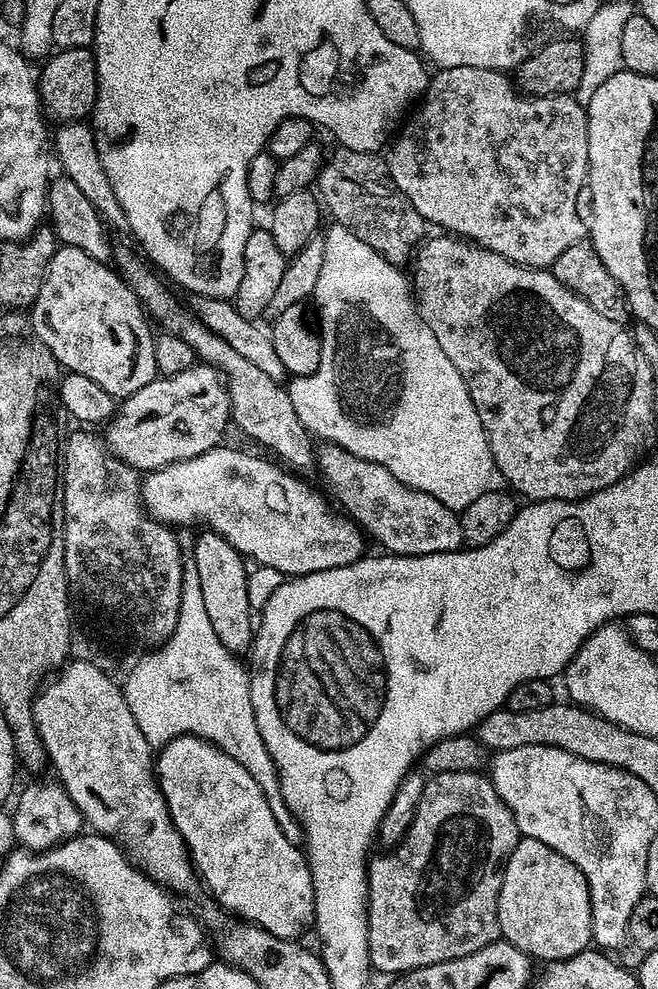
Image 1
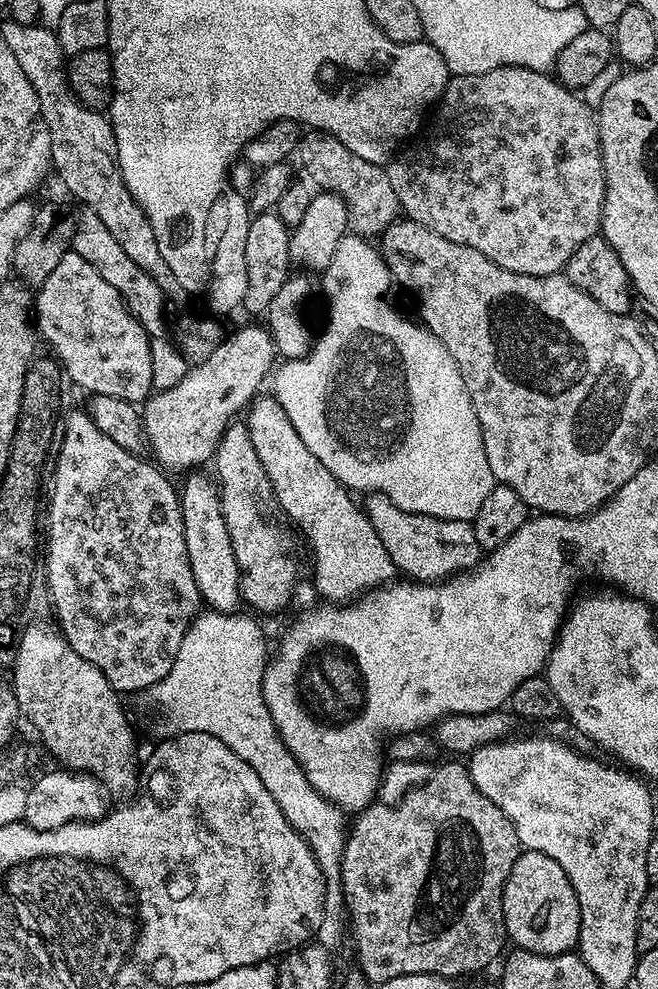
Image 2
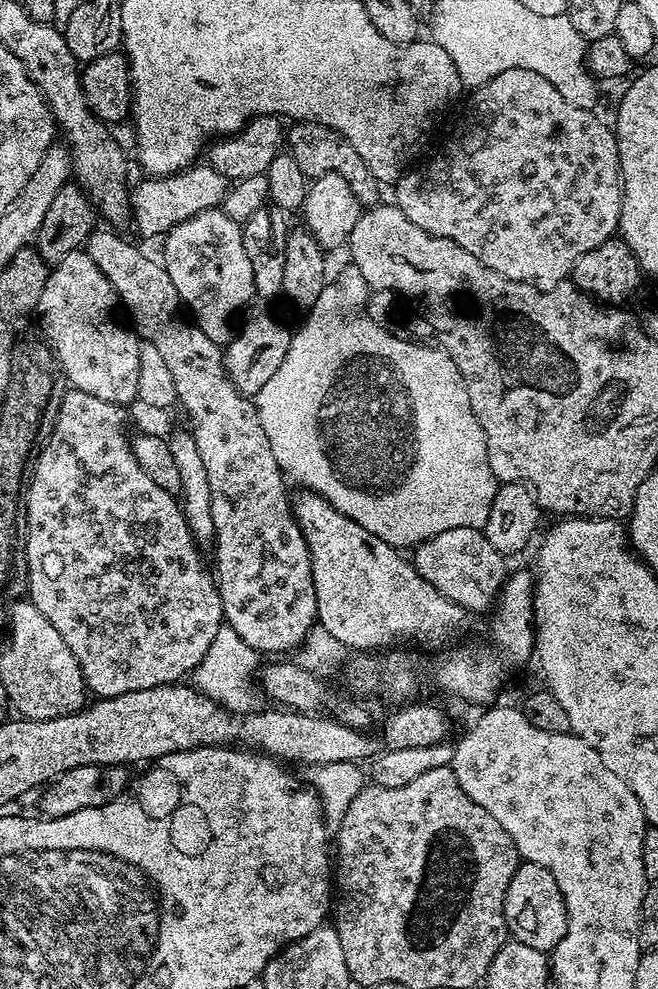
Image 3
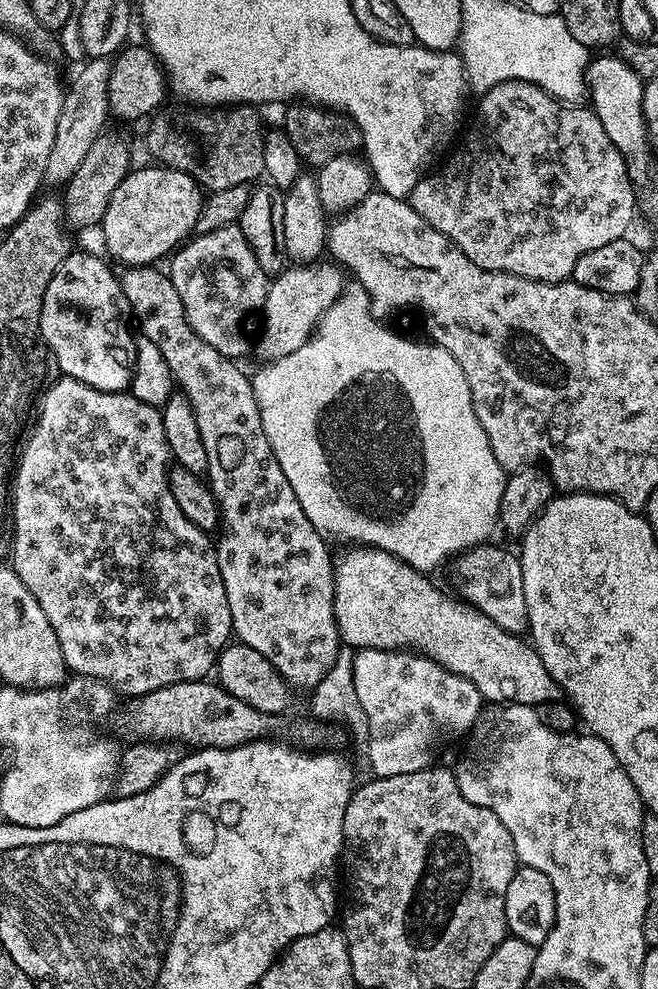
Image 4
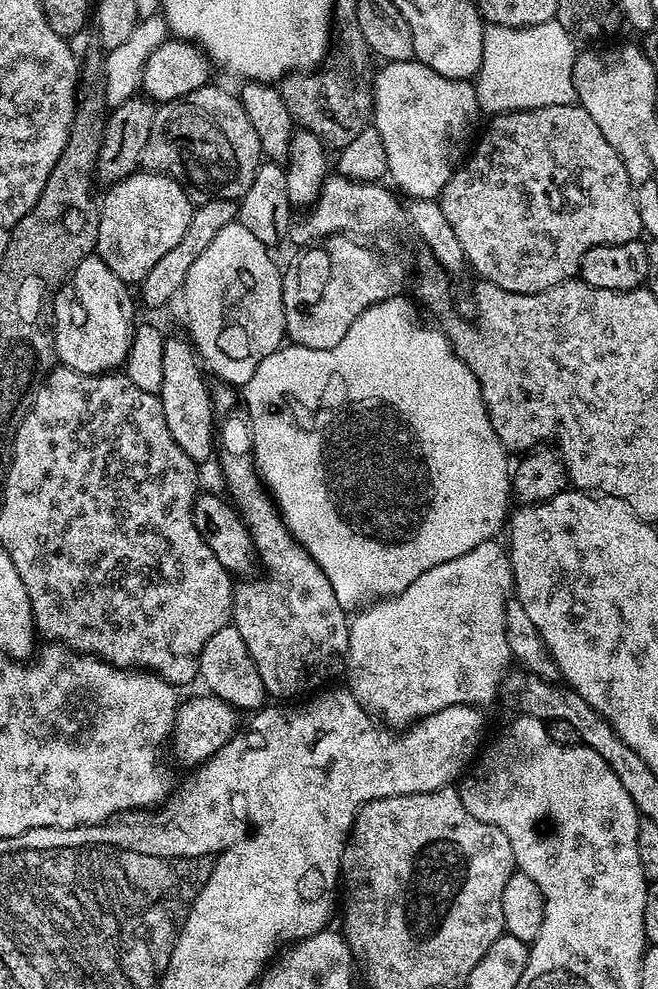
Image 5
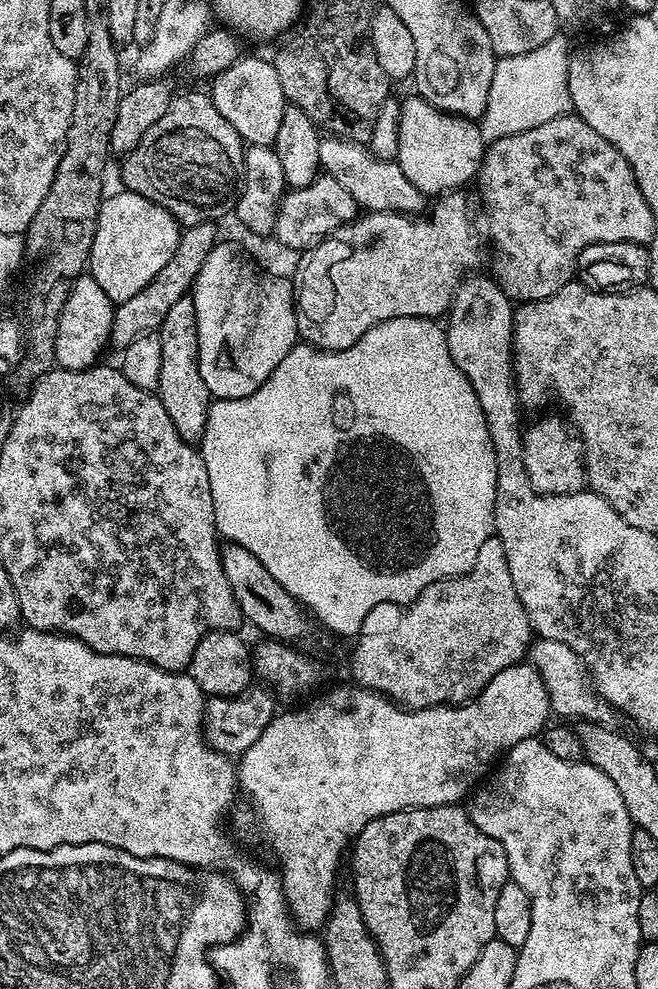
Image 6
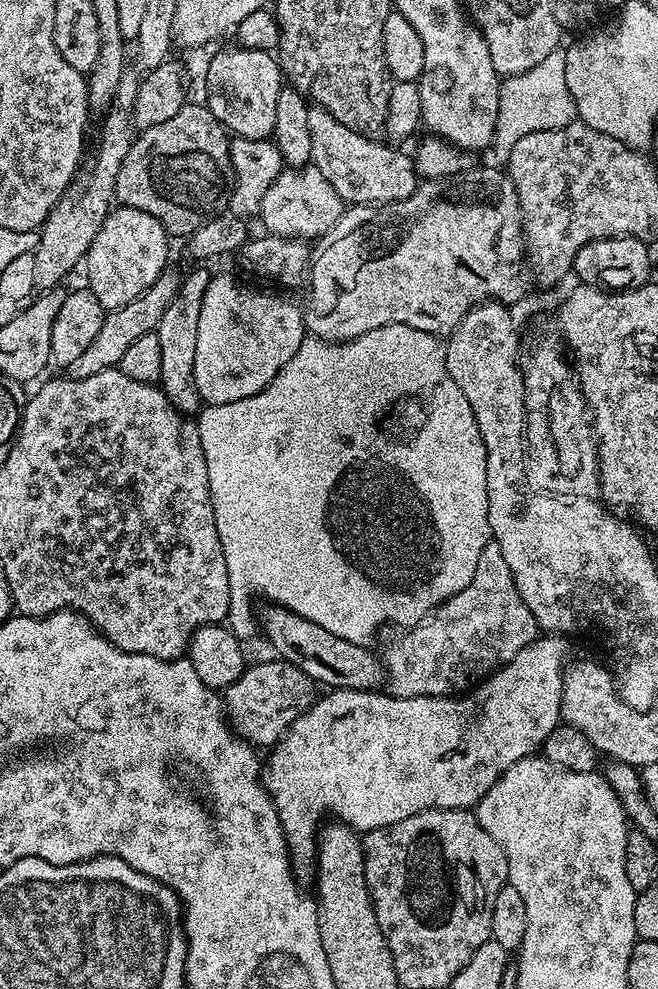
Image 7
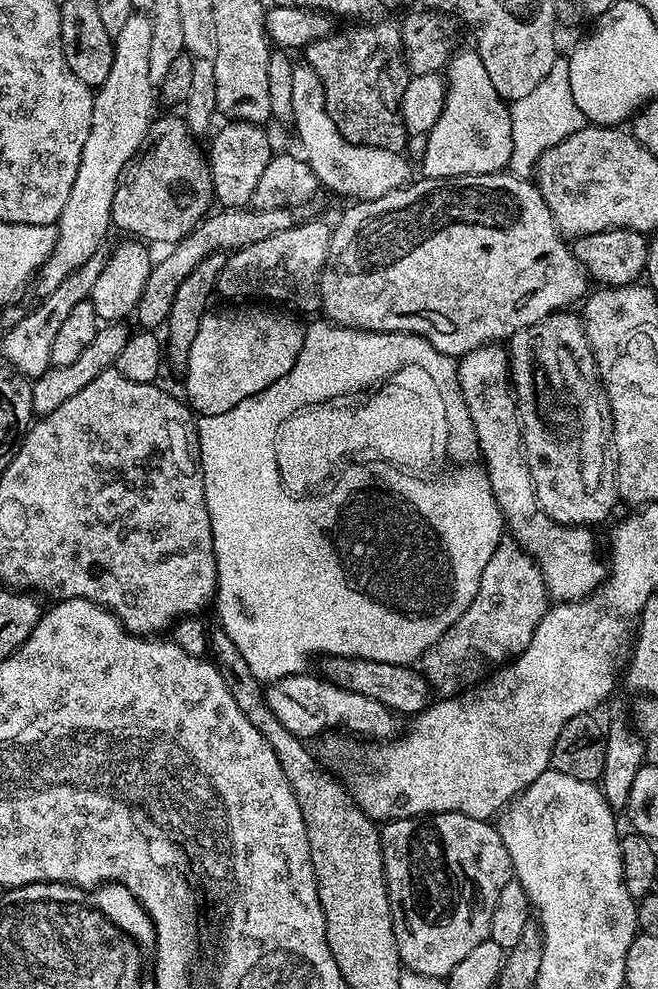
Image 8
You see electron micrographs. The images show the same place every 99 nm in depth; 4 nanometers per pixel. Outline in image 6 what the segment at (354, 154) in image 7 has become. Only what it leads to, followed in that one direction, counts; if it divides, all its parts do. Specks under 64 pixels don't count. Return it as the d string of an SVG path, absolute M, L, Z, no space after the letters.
M328 134L321 139L318 146L318 158L321 169L327 175L334 177L356 199L356 203L361 209L368 212L402 212L405 214L420 214L425 211L425 193L420 192L418 186L414 186L414 182L410 182L410 178L406 178L406 174L402 174L395 159L380 160L374 153L369 152L365 145L356 144L352 139L347 139L340 134Z

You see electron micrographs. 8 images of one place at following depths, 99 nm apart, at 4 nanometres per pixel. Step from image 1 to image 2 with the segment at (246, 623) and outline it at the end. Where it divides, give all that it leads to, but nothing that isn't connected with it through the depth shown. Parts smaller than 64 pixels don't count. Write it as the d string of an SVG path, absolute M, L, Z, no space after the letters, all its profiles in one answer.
M196 470L185 475L184 489L179 489L182 534L186 538L186 554L190 558L190 570L200 591L200 599L213 612L235 613L242 604L240 571L230 542L230 530L226 530L226 518L222 518L220 490L211 475L203 476Z

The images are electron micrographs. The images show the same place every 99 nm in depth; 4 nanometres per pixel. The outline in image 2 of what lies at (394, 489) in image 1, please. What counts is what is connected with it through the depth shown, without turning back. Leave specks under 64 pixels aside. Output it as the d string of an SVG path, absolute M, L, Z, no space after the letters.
M379 494L369 495L367 500L368 520L374 526L378 538L382 538L382 546L386 546L386 554L390 554L394 566L408 575L405 577L416 582L443 582L475 569L480 563L482 549L478 538L474 538L474 530L469 521L413 516L394 506L388 496Z

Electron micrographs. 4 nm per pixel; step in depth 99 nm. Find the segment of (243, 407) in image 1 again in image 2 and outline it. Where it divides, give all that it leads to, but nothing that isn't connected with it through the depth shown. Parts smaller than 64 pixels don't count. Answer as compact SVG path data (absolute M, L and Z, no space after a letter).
M257 395L246 412L250 440L254 442L262 470L266 470L272 484L276 504L296 522L308 539L317 590L328 599L325 601L351 602L365 592L387 585L398 570L361 505L359 508L352 501L353 493L336 481L310 450L306 450L306 442L298 438L298 432L290 418L286 418L286 410L282 410L275 395L264 395Z

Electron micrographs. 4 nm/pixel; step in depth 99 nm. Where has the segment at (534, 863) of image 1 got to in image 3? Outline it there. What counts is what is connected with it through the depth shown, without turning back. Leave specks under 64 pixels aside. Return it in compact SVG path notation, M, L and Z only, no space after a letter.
M521 863L506 890L504 917L512 940L545 954L562 942L568 933L568 911L562 890L551 870L541 864Z

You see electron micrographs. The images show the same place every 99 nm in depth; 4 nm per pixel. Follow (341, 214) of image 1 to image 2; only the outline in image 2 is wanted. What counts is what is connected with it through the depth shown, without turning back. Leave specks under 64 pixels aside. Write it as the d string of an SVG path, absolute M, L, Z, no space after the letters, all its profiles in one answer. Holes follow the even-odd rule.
M319 130L309 131L301 139L298 160L304 163L305 174L312 176L311 183L317 189L335 192L348 203L348 222L355 226L355 235L379 237L381 226L396 223L401 215L400 203L394 194L394 186L390 186L387 171L381 165L358 158L358 154L346 150L346 146L342 146L342 142L338 142L333 136L325 136ZM356 224L360 225L356 228Z

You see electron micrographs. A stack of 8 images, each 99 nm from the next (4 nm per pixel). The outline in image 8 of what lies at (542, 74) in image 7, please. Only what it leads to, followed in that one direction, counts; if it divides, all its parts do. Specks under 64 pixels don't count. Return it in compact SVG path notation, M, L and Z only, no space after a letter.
M564 58L556 59L550 74L546 74L546 78L542 78L542 82L538 82L538 86L530 90L530 94L515 101L510 111L512 113L512 149L507 171L514 176L531 177L535 173L540 155L586 126L582 110L578 110L578 102L574 102L574 94L570 94L570 74L567 59Z

